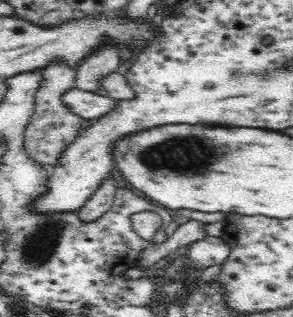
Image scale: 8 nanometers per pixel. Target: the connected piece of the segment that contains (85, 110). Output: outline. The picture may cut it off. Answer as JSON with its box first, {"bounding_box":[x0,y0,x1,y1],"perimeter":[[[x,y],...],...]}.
{"bounding_box":[60,86,113,119],"perimeter":[[[75,86],[65,89],[60,93],[61,103],[66,107],[66,110],[82,119],[97,118],[113,102],[103,92],[80,90]]]}

